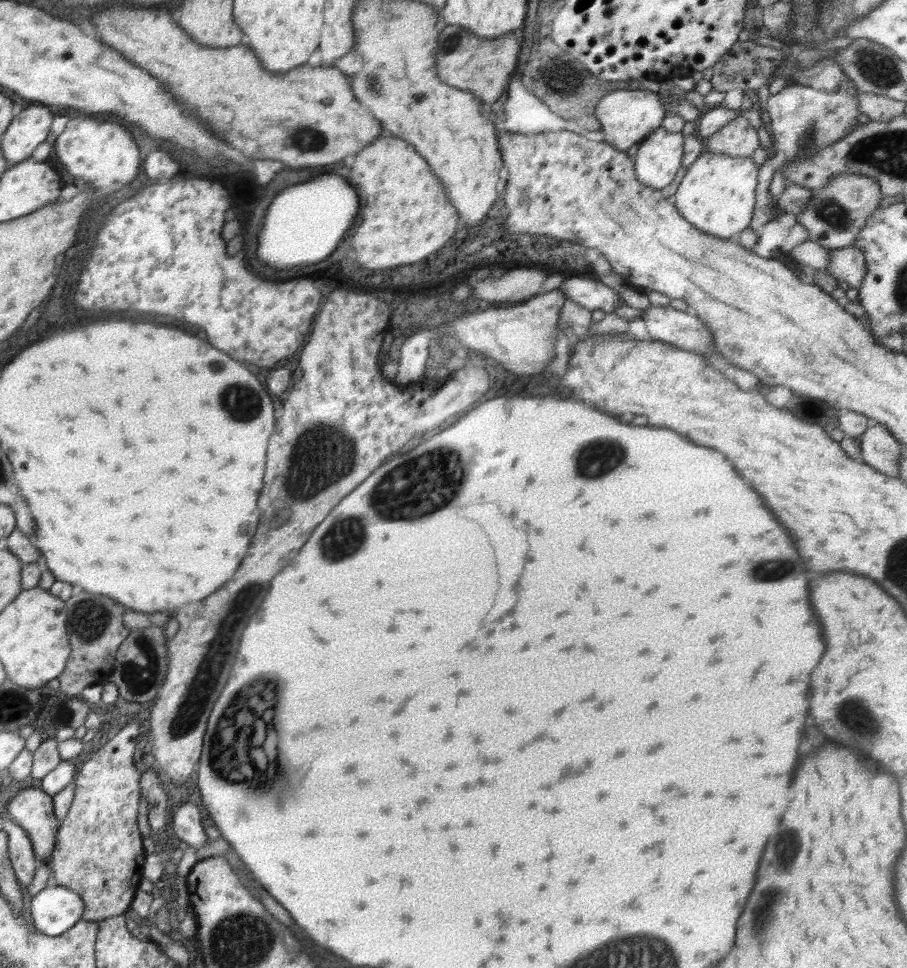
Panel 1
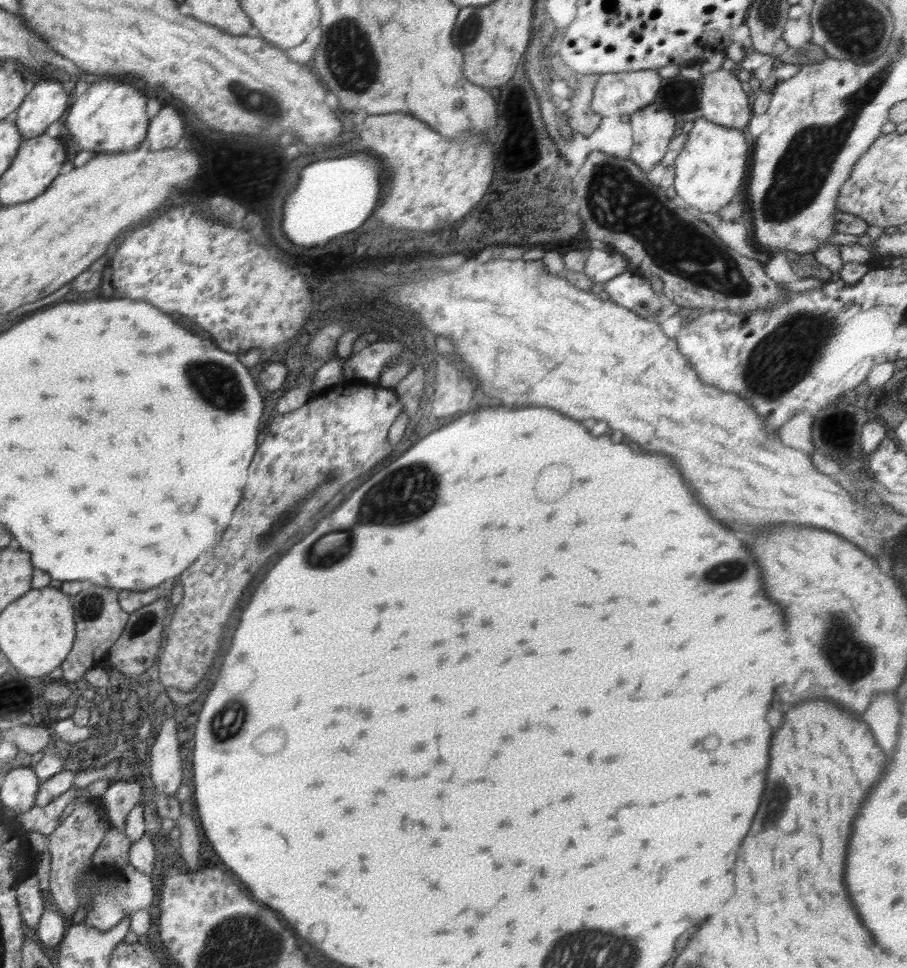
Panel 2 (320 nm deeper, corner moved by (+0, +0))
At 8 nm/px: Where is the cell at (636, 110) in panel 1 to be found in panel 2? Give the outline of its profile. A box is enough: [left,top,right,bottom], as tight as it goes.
[590,70,664,118]

